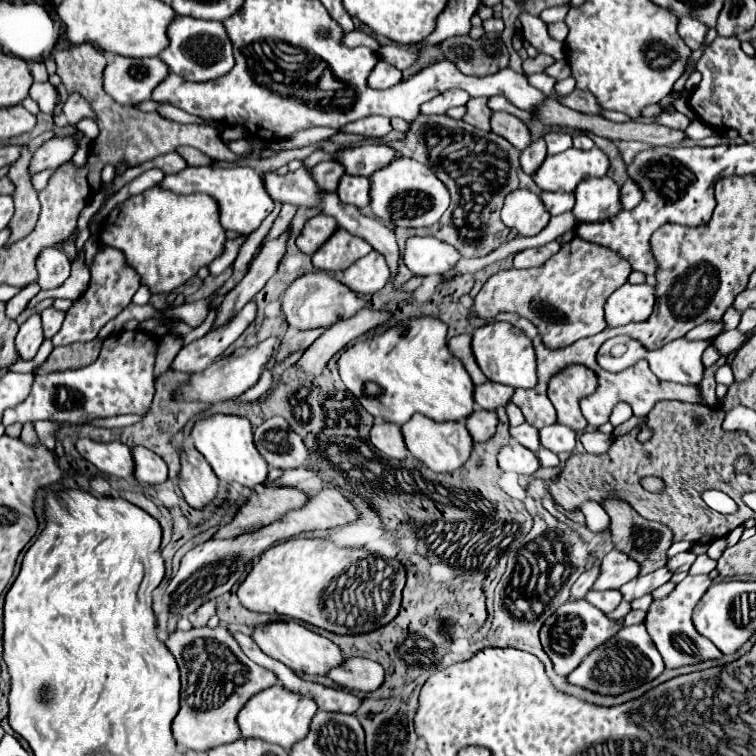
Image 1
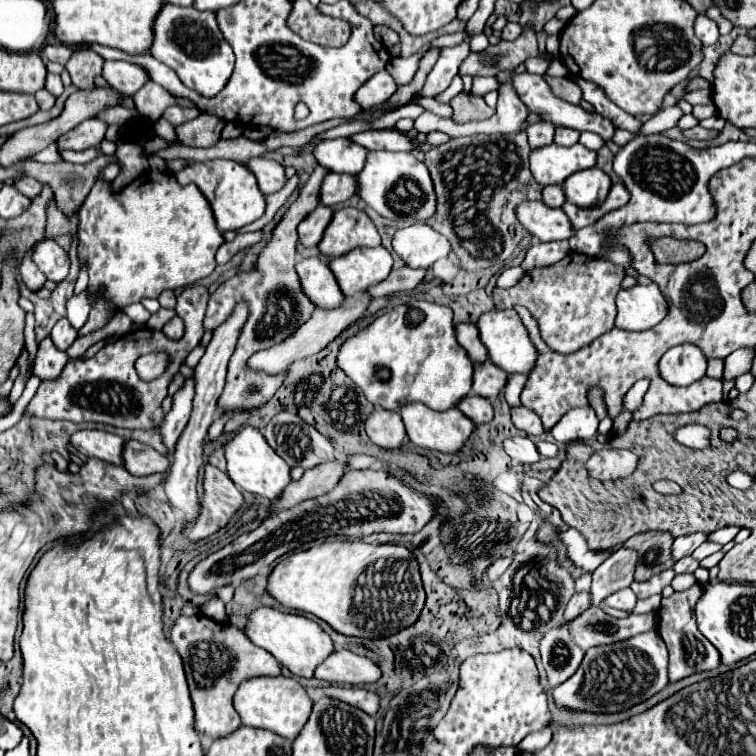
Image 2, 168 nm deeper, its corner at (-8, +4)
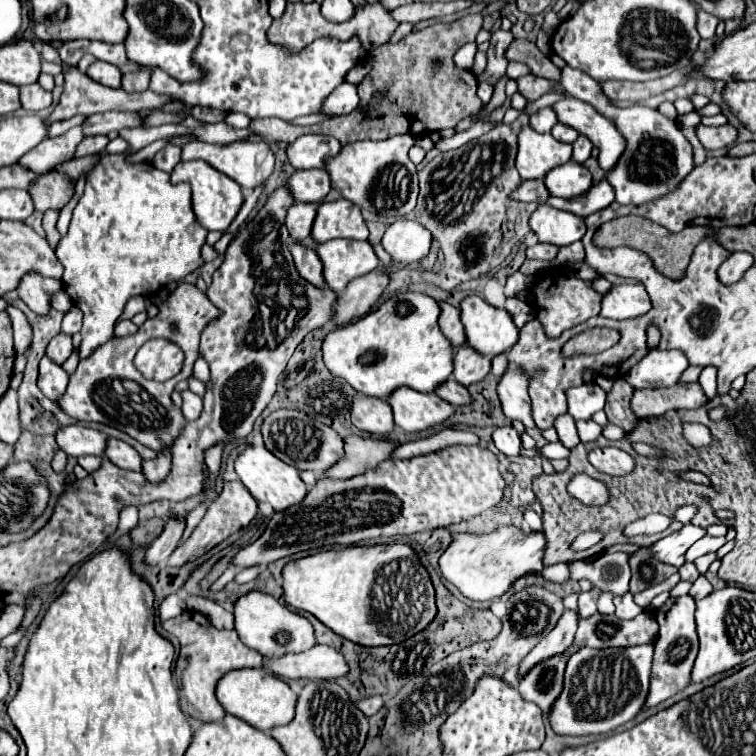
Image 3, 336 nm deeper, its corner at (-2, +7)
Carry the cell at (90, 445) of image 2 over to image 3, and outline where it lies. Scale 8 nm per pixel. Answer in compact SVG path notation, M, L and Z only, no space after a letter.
M63 425L57 431L57 445L71 457L81 455L103 455L107 445L107 435L81 425Z

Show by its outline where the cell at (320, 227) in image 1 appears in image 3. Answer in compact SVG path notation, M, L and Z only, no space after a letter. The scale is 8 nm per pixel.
M293 203L289 207L285 225L295 241L303 241L305 237L311 235L315 213L317 213L317 203Z

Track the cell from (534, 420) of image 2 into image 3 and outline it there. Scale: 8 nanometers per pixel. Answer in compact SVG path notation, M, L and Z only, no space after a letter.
M509 365L497 385L497 393L503 405L503 413L509 419L519 419L525 427L535 427L531 419L531 399L527 387L529 377L525 377L525 373L517 369L517 365Z

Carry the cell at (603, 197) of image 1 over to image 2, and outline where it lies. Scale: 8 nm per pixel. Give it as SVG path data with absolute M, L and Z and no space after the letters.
M591 168L571 174L569 180L565 180L563 188L569 202L581 208L597 208L603 204L607 192L611 190L611 178L603 170Z

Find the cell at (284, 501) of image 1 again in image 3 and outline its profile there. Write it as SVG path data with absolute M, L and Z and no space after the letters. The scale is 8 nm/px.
M349 435L345 437L345 457L339 463L335 463L325 473L325 477L349 479L359 473L367 473L369 469L375 469L379 463L387 461L399 445L401 443L397 441Z

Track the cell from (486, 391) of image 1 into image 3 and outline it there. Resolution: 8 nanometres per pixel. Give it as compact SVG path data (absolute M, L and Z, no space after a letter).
M461 345L453 357L453 377L461 385L479 383L491 371L491 359L477 353L469 345Z

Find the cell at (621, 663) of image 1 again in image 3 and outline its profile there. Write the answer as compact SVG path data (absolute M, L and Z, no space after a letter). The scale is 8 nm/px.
M653 645L627 649L579 649L567 663L565 687L555 701L549 723L561 735L601 735L631 721L649 693Z

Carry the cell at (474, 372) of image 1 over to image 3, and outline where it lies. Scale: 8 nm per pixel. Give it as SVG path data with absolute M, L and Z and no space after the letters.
M439 303L441 307L441 315L439 315L439 329L441 333L451 341L451 345L457 349L461 345L465 345L465 331L463 325L459 321L459 309L449 305L449 303Z

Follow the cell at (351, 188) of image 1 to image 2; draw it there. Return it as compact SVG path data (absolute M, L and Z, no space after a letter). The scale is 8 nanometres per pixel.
M327 174L321 186L321 200L325 206L333 206L337 202L347 202L357 196L357 180L353 174Z

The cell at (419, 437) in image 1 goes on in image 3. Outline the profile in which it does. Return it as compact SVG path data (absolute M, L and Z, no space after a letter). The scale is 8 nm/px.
M401 387L387 399L393 409L395 425L403 431L417 433L449 419L455 411L453 405L437 397L435 393L417 393L415 389Z

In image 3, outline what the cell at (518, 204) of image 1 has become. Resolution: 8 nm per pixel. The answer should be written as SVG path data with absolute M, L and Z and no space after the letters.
M539 205L529 219L529 225L541 243L553 243L559 247L581 241L585 235L585 223L581 217L549 205Z

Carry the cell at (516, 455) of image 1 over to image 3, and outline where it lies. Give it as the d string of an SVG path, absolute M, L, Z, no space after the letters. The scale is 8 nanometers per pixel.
M497 427L493 431L493 443L505 455L519 455L521 451L519 433L513 427Z

